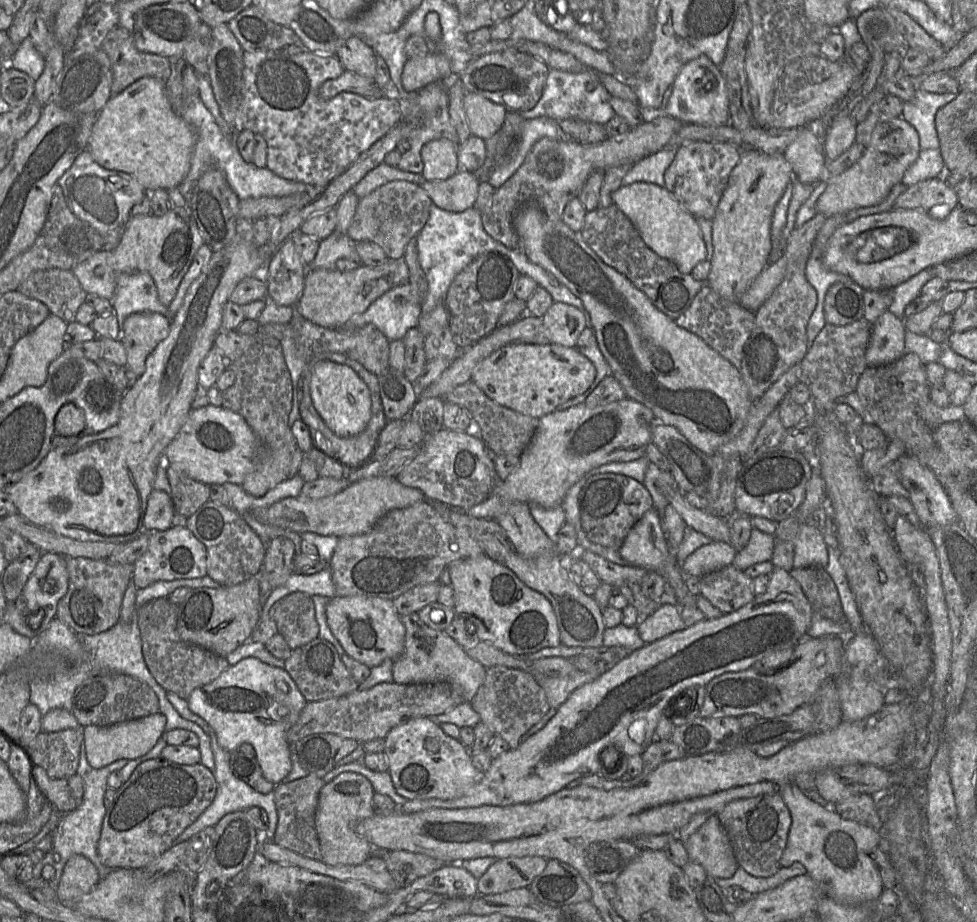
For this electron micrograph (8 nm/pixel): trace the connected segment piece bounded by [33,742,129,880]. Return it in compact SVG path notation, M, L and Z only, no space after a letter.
M82 742L80 748L80 760L77 769L77 774L81 776L84 781L84 795L82 803L72 812L63 814L60 817L58 825L53 834L52 848L47 852L44 858L33 866L33 877L40 878L42 869L45 865L54 863L54 854L59 855L59 860L67 862L73 855L83 855L88 858L96 867L100 880L104 879L113 869L103 865L97 853L97 846L101 836L102 823L106 813L106 808L103 804L104 794L108 788L108 776L114 771L121 771L121 769L128 763L127 759L117 760L103 768L95 769L90 766L86 758L85 746Z

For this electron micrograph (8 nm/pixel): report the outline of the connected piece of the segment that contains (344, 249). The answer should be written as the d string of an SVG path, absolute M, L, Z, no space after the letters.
M334 230L327 238L319 241L317 254L308 268L335 269L338 259L348 259L361 264L356 250L356 242L347 233Z

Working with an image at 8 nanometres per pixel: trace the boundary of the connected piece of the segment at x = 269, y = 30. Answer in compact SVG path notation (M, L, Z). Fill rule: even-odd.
M250 5L227 23L231 32L237 38L244 51L258 49L277 50L283 49L299 41L295 32L287 26L283 26L268 19L257 7Z

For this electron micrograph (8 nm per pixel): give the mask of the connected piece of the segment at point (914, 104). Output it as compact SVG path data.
M918 88L914 99L904 102L902 117L917 130L922 150L940 148L937 112L957 98L954 93L933 93Z

